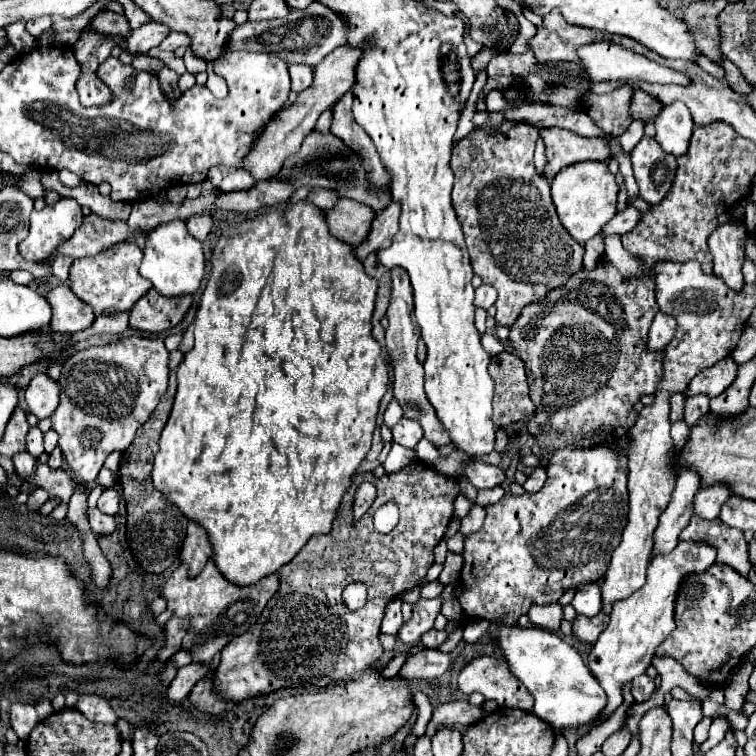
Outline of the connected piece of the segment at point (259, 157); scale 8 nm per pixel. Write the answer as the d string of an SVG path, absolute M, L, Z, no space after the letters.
M341 45L337 49L333 49L333 53L329 53L313 71L313 83L311 87L307 87L305 91L299 93L297 101L289 107L289 109L281 109L273 121L267 125L265 133L259 137L259 141L255 143L253 151L249 153L249 157L245 159L245 169L251 171L251 175L257 181L265 181L271 179L283 165L285 157L291 153L297 153L297 149L301 147L301 141L305 139L305 135L315 127L319 115L325 109L331 109L351 87L355 81L355 67L357 61L361 59L361 49L349 49L349 45Z

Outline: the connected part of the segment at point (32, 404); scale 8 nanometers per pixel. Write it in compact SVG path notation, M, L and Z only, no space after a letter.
M39 373L31 379L29 387L25 389L25 401L29 413L33 413L37 419L45 419L59 405L59 387L45 373Z

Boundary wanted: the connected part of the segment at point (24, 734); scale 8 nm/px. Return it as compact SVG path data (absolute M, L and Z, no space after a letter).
M13 703L9 709L9 717L11 717L11 727L15 729L15 733L19 735L19 739L27 739L31 729L37 725L39 717L33 705L21 705L21 703Z

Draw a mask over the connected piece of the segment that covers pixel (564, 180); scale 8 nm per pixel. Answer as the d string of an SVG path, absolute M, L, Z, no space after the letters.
M601 161L569 165L561 169L551 181L551 199L555 203L559 221L579 245L585 245L589 239L593 239L601 231L601 227L615 215L617 191L619 189L615 177Z

